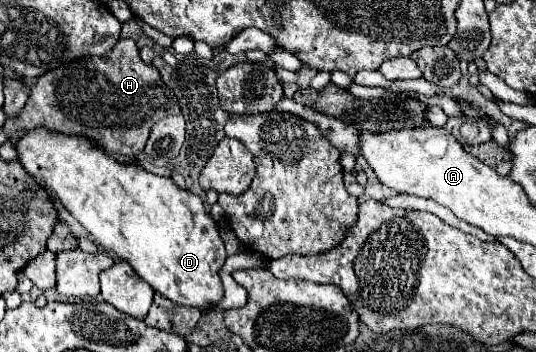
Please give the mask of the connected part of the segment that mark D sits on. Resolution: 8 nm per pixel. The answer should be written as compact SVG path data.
M33 129L17 143L19 161L25 171L39 183L43 183L69 211L71 215L103 245L107 251L123 257L135 273L145 279L157 293L171 299L177 305L197 307L209 311L223 299L221 267L227 259L223 241L215 221L205 211L201 197L177 187L171 179L153 175L135 165L123 165L109 155L97 151L85 137L59 135L47 129Z

